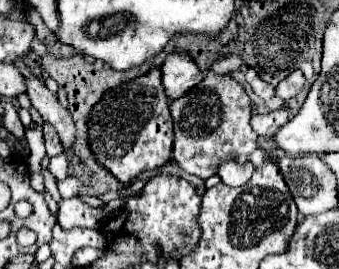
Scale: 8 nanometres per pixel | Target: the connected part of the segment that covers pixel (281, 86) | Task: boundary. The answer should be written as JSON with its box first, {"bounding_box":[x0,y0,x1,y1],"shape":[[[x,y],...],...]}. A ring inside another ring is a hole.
{"bounding_box":[276,69,306,101],"shape":[[[298,69],[298,71],[290,73],[282,83],[278,83],[278,87],[276,87],[276,95],[278,95],[282,101],[288,101],[288,99],[296,97],[296,95],[302,91],[304,81],[306,81],[306,79],[304,79],[302,71]]]}

